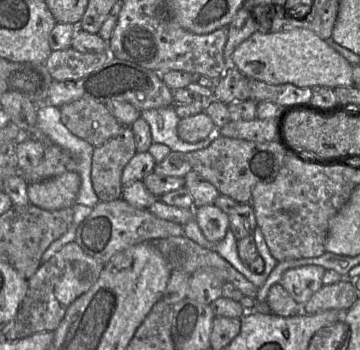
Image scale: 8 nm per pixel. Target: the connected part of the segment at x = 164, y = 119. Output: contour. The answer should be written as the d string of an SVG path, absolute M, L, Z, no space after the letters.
M175 106L158 109L149 109L141 112L141 117L149 124L152 141L168 146L173 152L188 153L208 147L220 136L216 129L204 140L188 143L181 140L177 133L180 118L175 112Z

